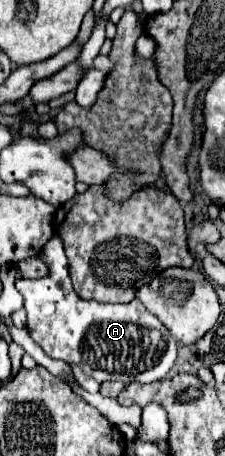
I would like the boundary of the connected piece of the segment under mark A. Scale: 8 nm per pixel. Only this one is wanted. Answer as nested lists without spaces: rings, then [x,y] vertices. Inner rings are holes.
[[[56,234],[39,256],[48,266],[48,276],[36,280],[18,278],[16,290],[24,296],[24,308],[28,312],[26,328],[32,340],[50,358],[80,366],[82,372],[96,382],[120,380],[130,384],[166,378],[176,360],[176,340],[162,322],[140,304],[140,300],[128,304],[82,300],[72,288],[68,260]]]

